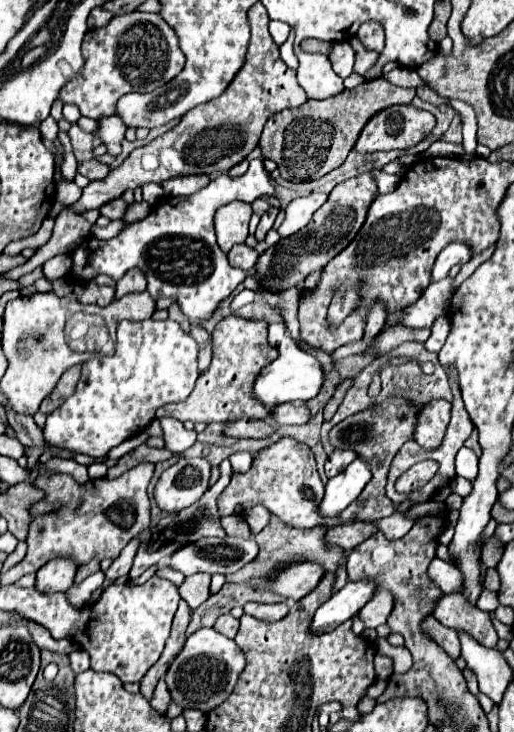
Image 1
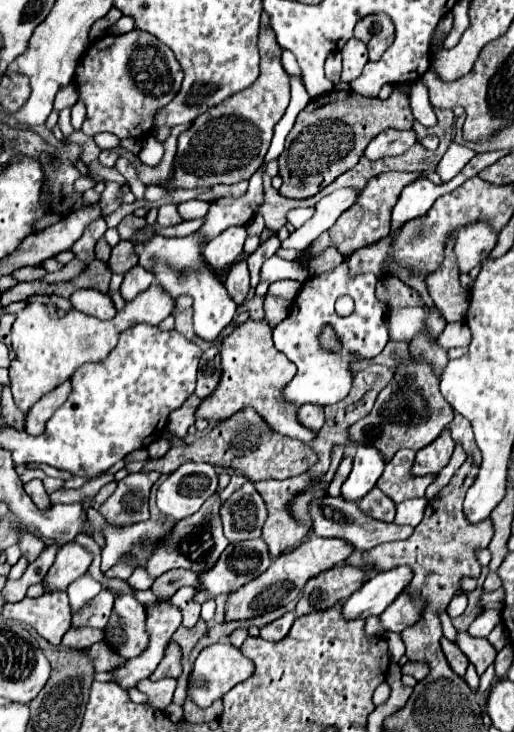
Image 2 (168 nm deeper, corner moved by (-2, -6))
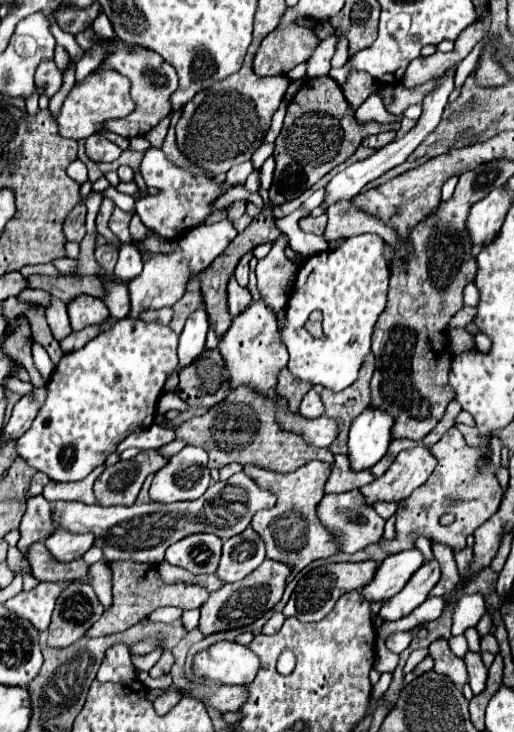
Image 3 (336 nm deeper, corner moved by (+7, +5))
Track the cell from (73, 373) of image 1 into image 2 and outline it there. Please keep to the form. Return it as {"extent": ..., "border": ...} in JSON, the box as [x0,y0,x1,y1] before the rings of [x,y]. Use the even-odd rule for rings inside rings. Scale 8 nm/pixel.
{"extent":[26,381,72,435],"border":[[[64,381],[62,385],[58,385],[54,391],[50,391],[48,395],[44,395],[34,407],[32,411],[28,411],[26,415],[26,433],[30,435],[40,435],[44,433],[44,425],[46,421],[54,415],[54,411],[68,399],[72,391],[72,383]]]}

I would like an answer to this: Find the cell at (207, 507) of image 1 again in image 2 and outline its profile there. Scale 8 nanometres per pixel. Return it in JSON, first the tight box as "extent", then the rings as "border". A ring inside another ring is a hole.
{"extent":[146,491,228,579],"border":[[[216,491],[214,495],[210,495],[204,501],[200,511],[196,511],[194,515],[184,517],[184,519],[180,519],[172,525],[168,539],[164,539],[160,543],[160,547],[156,547],[156,551],[152,551],[152,555],[148,557],[146,571],[152,579],[156,579],[162,573],[176,569],[176,567],[190,569],[194,573],[202,573],[216,563],[216,559],[220,557],[220,553],[226,547],[228,547],[228,539],[224,539],[224,533],[222,533],[222,527],[220,527],[220,493]]]}

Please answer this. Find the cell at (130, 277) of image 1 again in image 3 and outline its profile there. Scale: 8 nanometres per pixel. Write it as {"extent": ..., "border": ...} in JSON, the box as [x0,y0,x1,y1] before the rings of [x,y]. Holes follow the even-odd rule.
{"extent":[115,244,143,282],"border":[[[121,244],[119,246],[119,260],[115,266],[115,278],[129,282],[131,278],[139,276],[141,270],[143,270],[141,252],[133,244]]]}

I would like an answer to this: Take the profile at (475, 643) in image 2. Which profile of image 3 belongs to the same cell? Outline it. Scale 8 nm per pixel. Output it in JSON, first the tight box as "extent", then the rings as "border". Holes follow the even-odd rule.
{"extent":[465,652,487,696],"border":[[[467,652],[465,664],[467,664],[467,670],[469,670],[469,686],[471,686],[473,694],[477,696],[477,694],[481,694],[485,690],[485,684],[487,684],[487,668],[481,662],[481,656],[479,654],[473,654],[473,652]]]}

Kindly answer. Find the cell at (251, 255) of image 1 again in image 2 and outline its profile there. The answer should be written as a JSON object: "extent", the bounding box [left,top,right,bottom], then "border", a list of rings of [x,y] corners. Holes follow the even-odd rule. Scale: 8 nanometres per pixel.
{"extent":[224,259,250,305],"border":[[[242,259],[236,261],[236,263],[228,269],[224,283],[226,283],[226,289],[228,289],[228,293],[232,295],[232,299],[240,305],[240,303],[244,301],[248,289],[250,289],[250,275],[248,275],[248,265],[246,265],[246,261],[242,261]]]}

